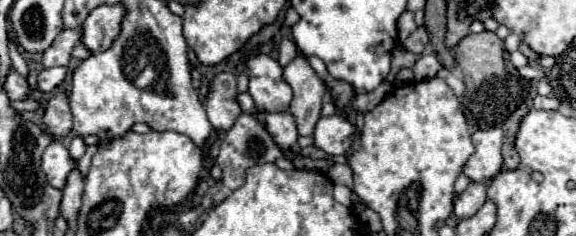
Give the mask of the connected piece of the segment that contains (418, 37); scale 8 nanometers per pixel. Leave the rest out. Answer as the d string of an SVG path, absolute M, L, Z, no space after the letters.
M418 27L406 41L398 41L396 47L404 47L406 51L414 53L414 55L420 55L428 45L428 33L424 27Z

